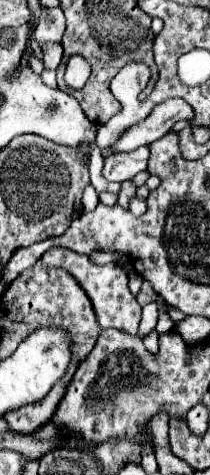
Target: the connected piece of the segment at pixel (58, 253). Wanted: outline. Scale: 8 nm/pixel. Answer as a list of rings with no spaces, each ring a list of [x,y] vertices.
[[[54,247],[54,249],[46,251],[42,255],[42,261],[48,267],[62,267],[78,279],[78,283],[84,287],[84,291],[92,299],[92,305],[94,305],[94,311],[98,315],[98,323],[100,323],[102,329],[112,327],[112,329],[118,329],[118,331],[124,331],[124,333],[130,333],[130,335],[138,333],[138,323],[140,323],[142,309],[136,303],[136,297],[128,289],[128,273],[126,273],[124,267],[120,267],[116,263],[96,265],[88,257],[76,255],[72,251],[60,249],[60,247]]]

